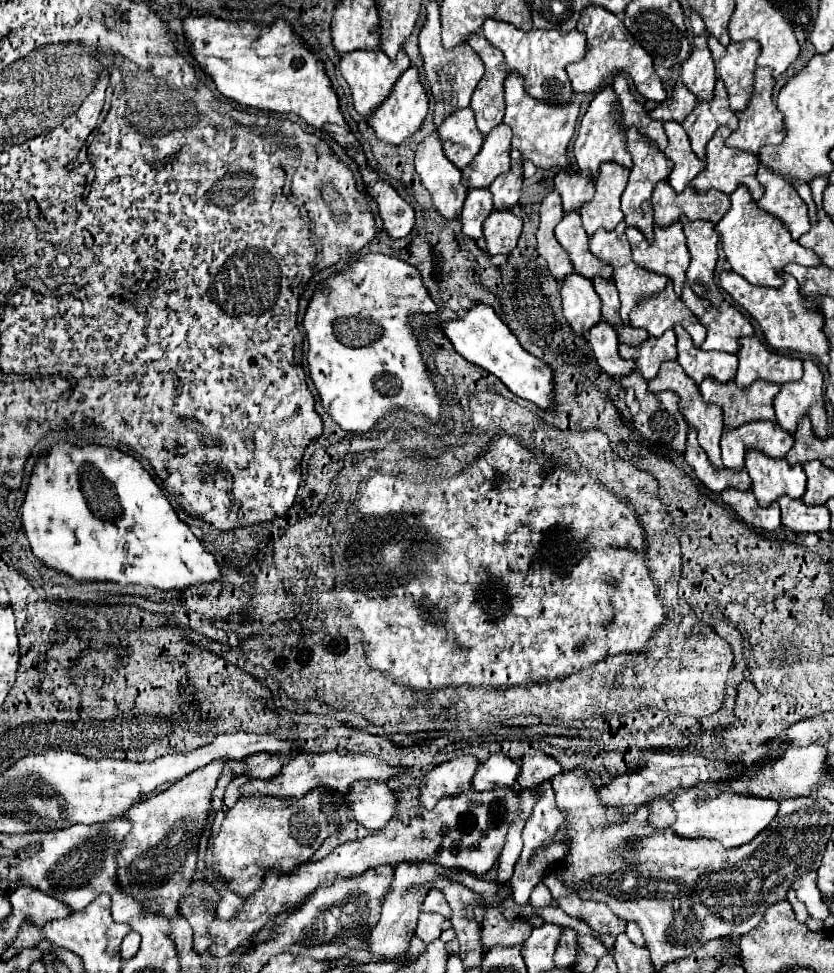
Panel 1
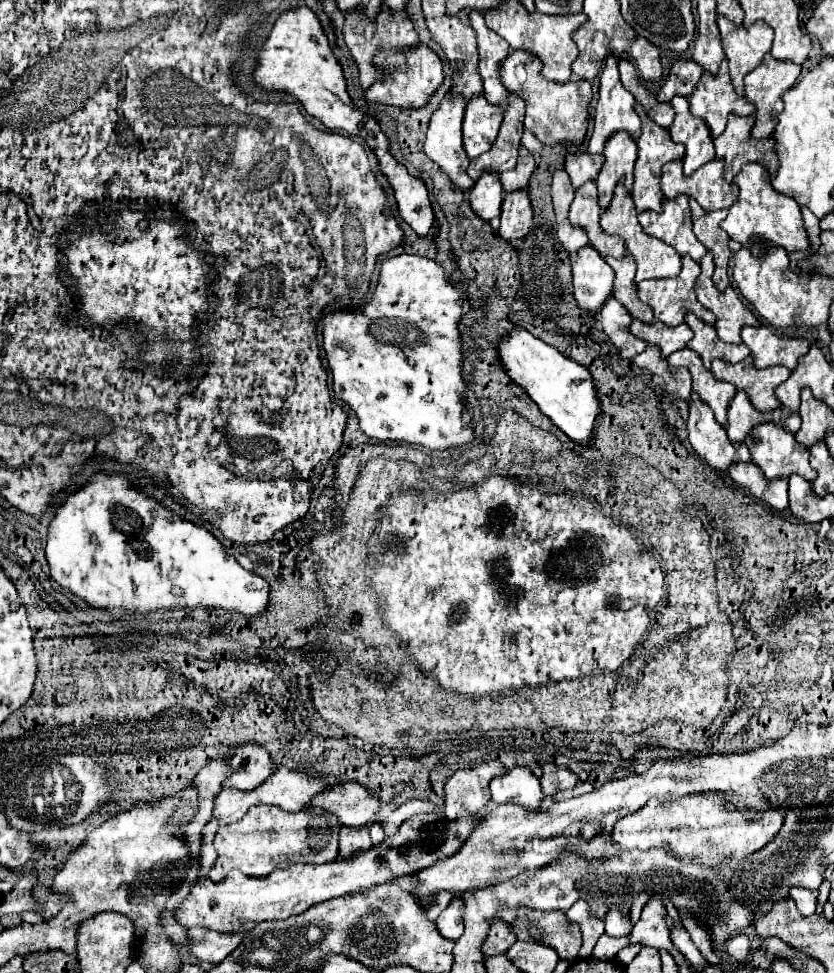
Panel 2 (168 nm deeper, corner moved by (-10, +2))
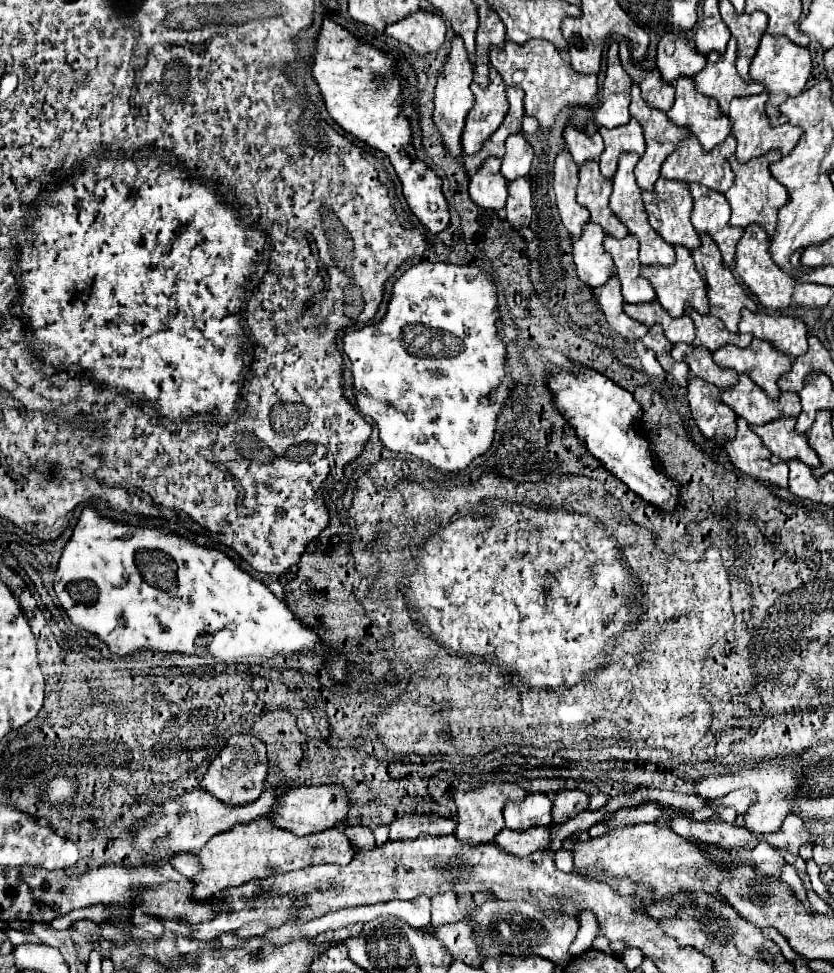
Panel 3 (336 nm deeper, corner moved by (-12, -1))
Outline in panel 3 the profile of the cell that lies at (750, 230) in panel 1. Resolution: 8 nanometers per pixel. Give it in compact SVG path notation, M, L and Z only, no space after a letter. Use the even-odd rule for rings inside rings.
M770 151L764 157L758 159L750 159L748 163L740 165L736 161L736 157L730 157L730 165L734 171L734 185L726 191L726 199L732 207L732 219L730 225L734 227L746 227L746 225L760 225L764 227L764 231L768 235L774 235L774 227L776 227L776 213L778 207L782 207L782 203L786 203L786 187L782 187L772 175L770 175L770 165L776 163L776 159L780 157L780 153Z

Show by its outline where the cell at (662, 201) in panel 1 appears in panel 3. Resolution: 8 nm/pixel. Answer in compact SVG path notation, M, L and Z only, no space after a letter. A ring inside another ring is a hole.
M686 137L678 149L664 161L662 165L662 177L664 179L676 179L676 181L684 181L684 183L698 183L698 185L704 185L704 187L710 187L712 191L718 191L718 193L726 193L732 185L734 185L734 175L732 175L732 169L730 169L730 163L728 163L728 157L734 155L736 151L736 141L732 137L728 137L722 145L718 145L716 149L712 151L702 151L700 143L696 137Z

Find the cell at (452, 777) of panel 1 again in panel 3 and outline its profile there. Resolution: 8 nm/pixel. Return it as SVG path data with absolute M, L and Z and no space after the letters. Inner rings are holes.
M490 781L478 789L456 791L454 793L454 801L458 807L458 811L456 811L456 819L458 819L456 837L464 843L490 843L490 841L494 841L494 835L504 829L504 817L502 817L504 801L522 799L524 795L526 795L526 791L522 787L518 787L518 783L506 783L506 781Z

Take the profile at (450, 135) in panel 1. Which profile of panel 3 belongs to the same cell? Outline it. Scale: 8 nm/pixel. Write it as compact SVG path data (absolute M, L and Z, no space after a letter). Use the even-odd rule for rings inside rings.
M490 69L488 89L472 83L472 93L476 103L466 117L466 127L462 133L462 147L466 155L474 155L484 147L486 139L490 139L490 135L502 125L508 107L506 83L494 69Z

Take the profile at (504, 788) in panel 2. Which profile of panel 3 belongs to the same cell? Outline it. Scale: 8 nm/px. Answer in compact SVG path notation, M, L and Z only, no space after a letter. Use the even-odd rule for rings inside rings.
M526 793L524 799L510 799L504 807L504 819L508 829L528 829L536 825L550 825L552 823L552 801L548 795L542 793Z

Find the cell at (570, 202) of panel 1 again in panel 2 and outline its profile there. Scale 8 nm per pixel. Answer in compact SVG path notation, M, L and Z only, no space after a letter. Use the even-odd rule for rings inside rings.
M580 152L580 154L566 154L566 172L572 180L574 188L580 188L584 182L594 180L600 172L604 164L604 156L602 154L588 154L588 152Z

